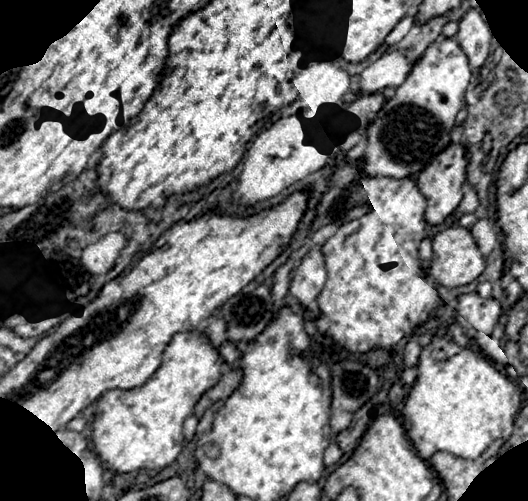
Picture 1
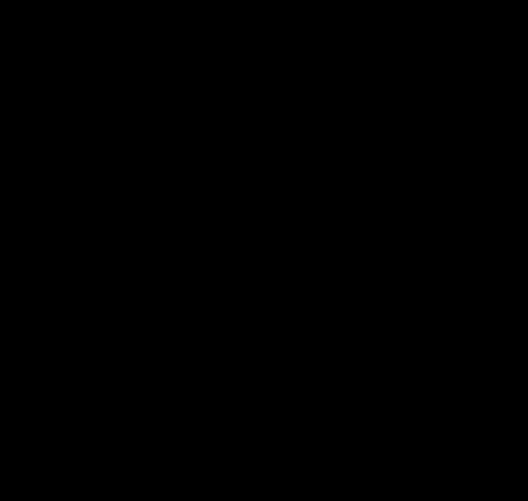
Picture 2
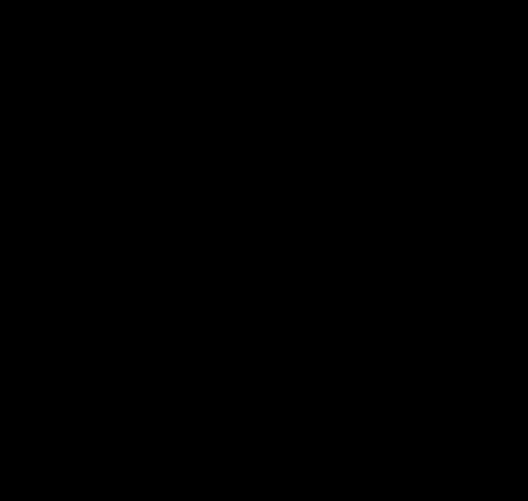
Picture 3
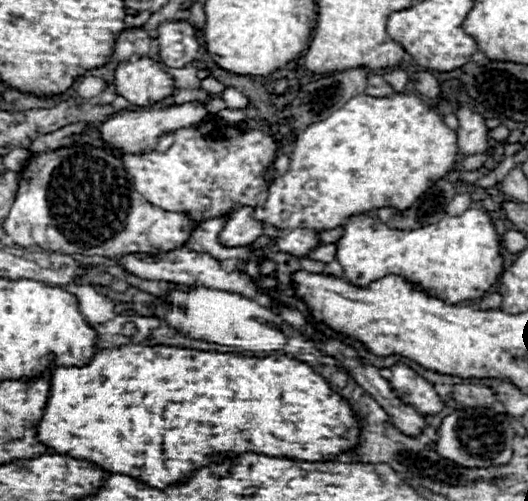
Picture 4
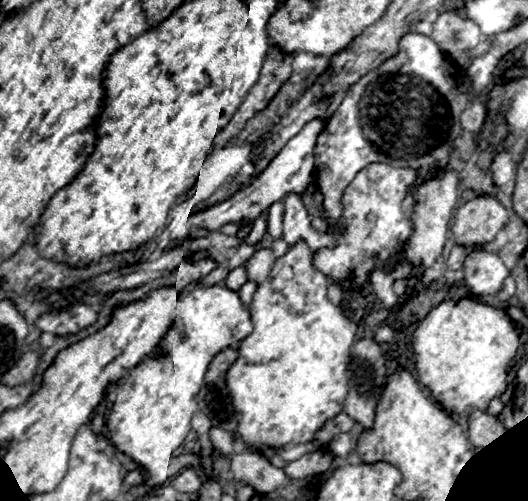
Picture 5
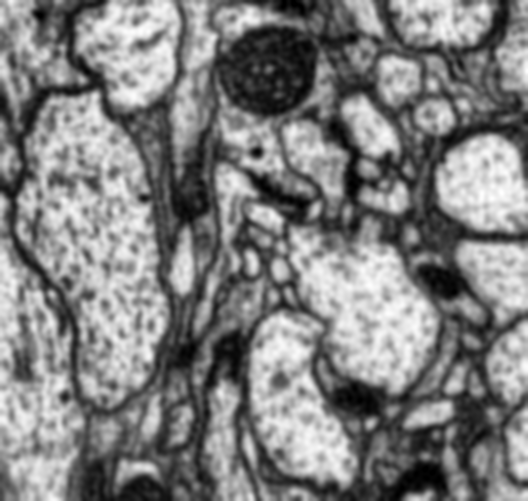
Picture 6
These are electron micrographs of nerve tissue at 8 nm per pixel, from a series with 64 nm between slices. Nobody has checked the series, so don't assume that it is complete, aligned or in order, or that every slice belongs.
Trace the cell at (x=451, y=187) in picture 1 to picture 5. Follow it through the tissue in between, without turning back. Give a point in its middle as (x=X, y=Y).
(x=435, y=198)

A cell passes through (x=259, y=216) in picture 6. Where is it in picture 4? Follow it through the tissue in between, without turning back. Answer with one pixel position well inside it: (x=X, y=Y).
(x=241, y=228)

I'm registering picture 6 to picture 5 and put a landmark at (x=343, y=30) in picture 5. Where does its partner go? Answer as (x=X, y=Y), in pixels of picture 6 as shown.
(x=166, y=54)

